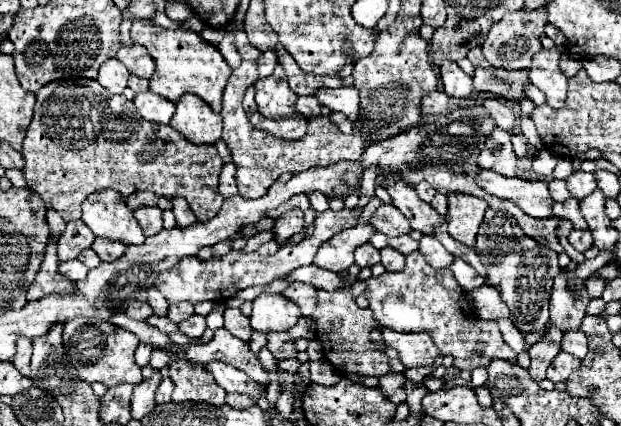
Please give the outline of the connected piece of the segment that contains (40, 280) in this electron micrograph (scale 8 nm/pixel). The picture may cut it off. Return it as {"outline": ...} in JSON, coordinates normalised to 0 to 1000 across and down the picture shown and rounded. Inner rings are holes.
{"outline":[[[87,563],[77,568],[74,606],[68,615],[68,629],[64,629],[58,657],[48,667],[48,676],[42,685],[42,704],[55,709],[81,685],[97,685],[97,690],[119,685],[116,662],[106,648],[97,648],[97,638],[93,638],[93,601],[90,601],[90,568]]]}

